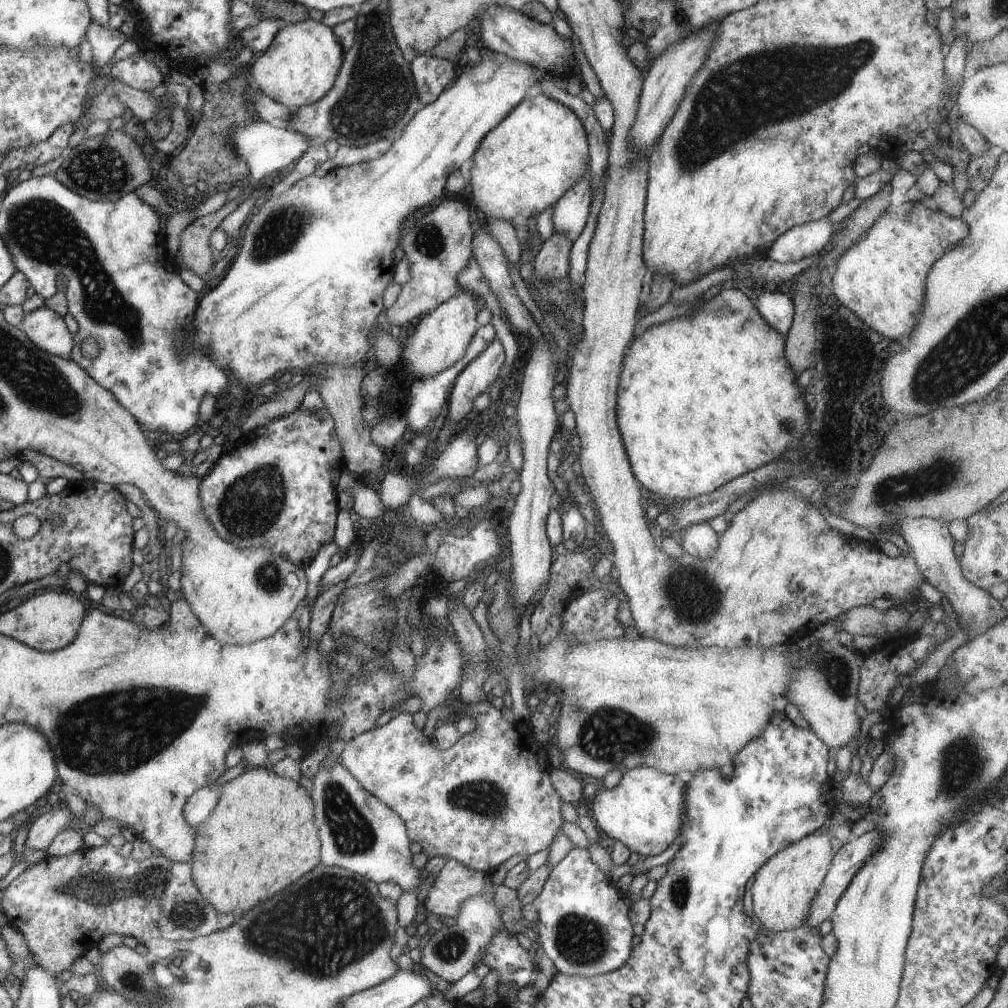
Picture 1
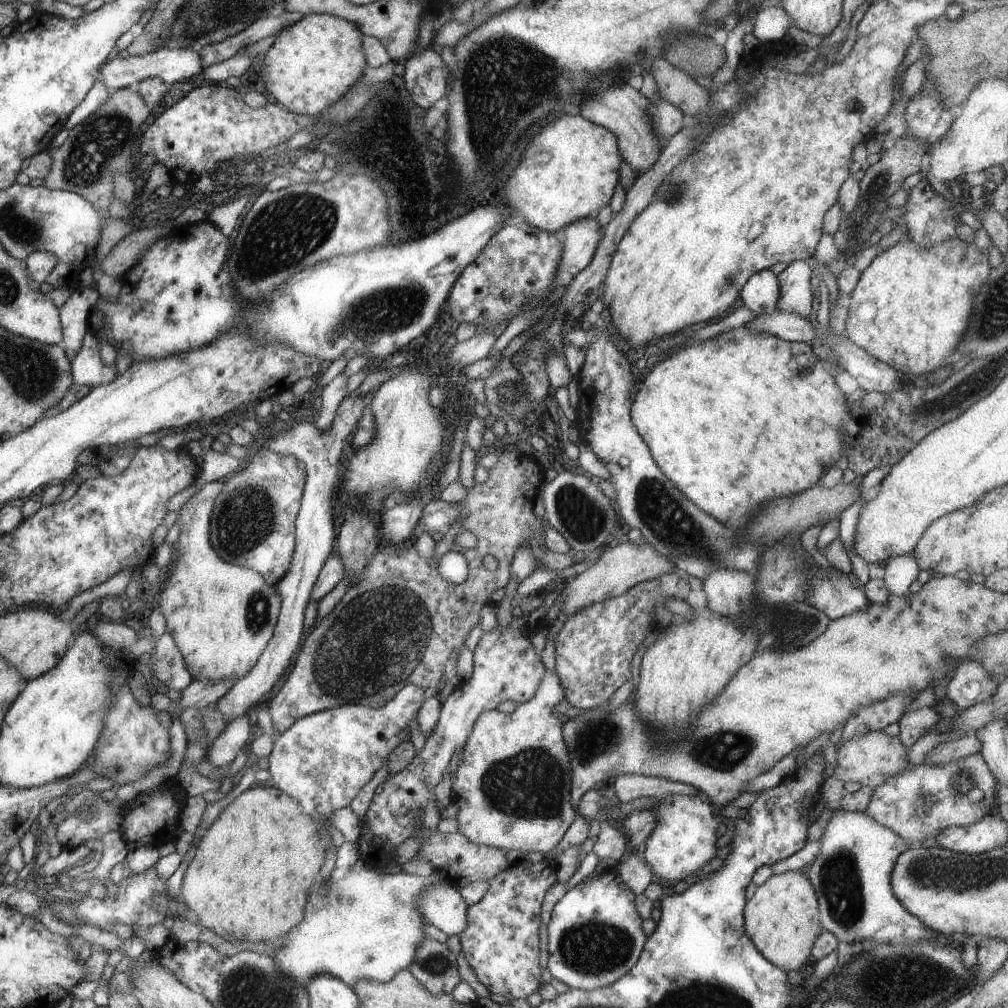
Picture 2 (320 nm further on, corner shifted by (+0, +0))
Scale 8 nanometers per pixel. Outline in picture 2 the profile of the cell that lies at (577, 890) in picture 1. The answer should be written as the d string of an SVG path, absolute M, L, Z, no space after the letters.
M614 870L604 876L586 877L558 901L548 924L548 970L552 977L568 987L592 991L612 985L628 974L638 962L647 937L642 929L643 919L635 906L636 895L620 880Z

